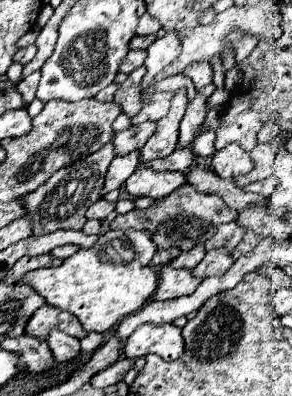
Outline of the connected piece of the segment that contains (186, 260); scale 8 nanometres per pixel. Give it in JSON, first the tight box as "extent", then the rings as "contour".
{"extent":[171,244,205,270],"contour":[[[199,244],[199,246],[195,246],[191,252],[179,254],[179,256],[171,262],[171,266],[173,266],[173,268],[189,268],[189,270],[193,270],[193,268],[203,260],[203,256],[205,256],[205,250],[203,250],[203,246]]]}

